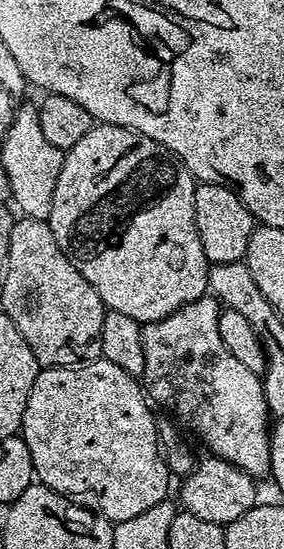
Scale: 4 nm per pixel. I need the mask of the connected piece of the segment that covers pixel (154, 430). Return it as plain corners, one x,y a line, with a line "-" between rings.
96,360
84,362
77,366
48,366
40,369
39,375
33,380
29,400
25,404
25,416
21,427
21,437
25,440
25,444
29,444
29,452
33,456
36,479
50,490
62,494
64,498
82,500
96,514
102,514
112,524
133,520
133,516
141,516
141,512
153,508
157,503
168,497
167,478
169,479
169,471
159,445
157,418
156,415
151,415
151,409
153,409
153,406
145,393
144,387
132,375
121,372
121,368
117,368
117,364

